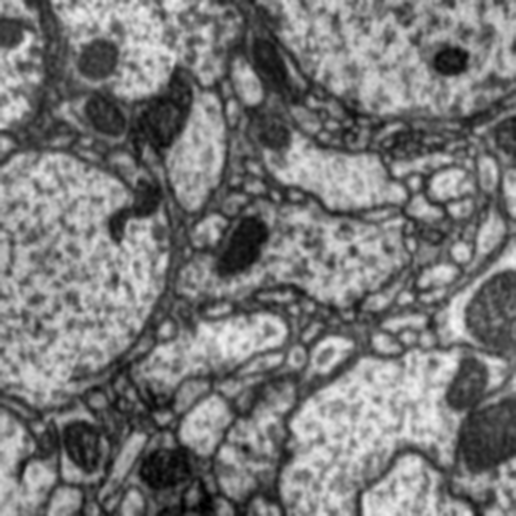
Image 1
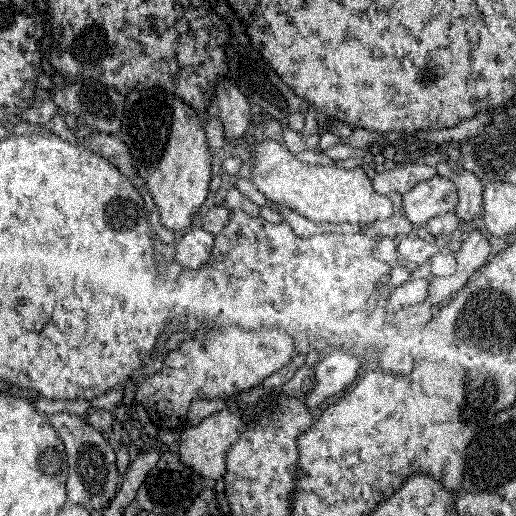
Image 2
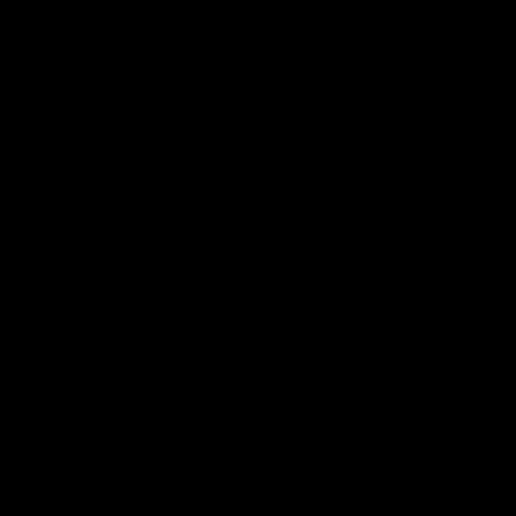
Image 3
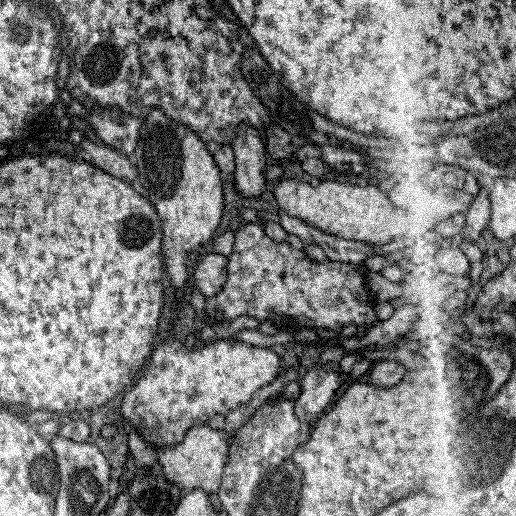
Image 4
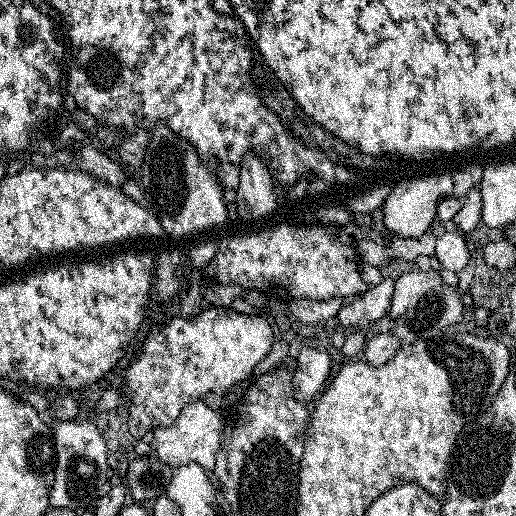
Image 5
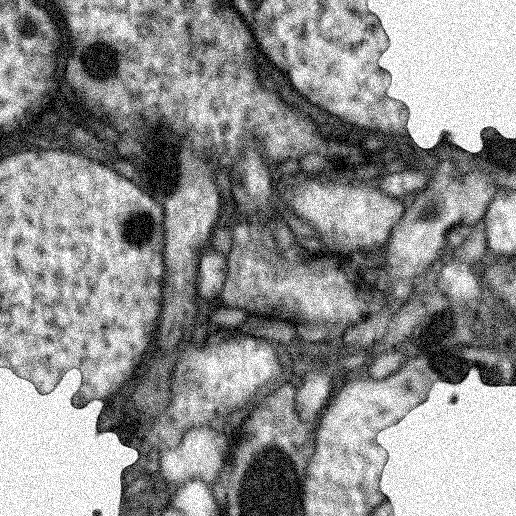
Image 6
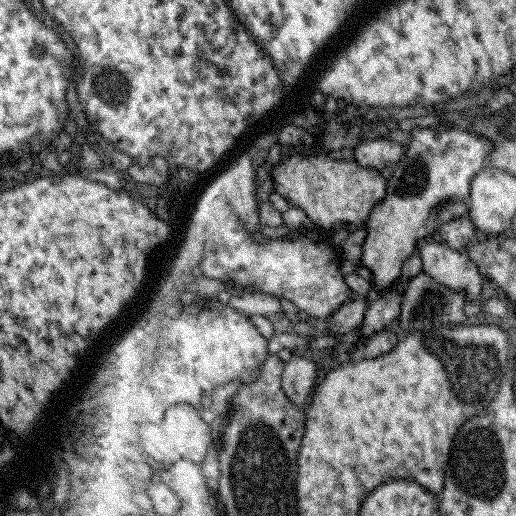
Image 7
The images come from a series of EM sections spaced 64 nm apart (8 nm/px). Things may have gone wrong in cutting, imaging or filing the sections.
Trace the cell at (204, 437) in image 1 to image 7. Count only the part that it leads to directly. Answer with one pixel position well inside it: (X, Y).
(187, 435)

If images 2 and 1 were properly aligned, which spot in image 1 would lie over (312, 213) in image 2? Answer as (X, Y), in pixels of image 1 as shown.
(328, 201)

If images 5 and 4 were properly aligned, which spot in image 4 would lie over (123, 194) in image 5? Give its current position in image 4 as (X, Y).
(118, 182)

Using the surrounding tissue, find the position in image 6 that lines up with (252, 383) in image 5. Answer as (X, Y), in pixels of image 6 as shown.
(257, 400)

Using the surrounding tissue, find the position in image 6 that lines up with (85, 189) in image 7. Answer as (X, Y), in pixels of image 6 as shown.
(68, 163)

